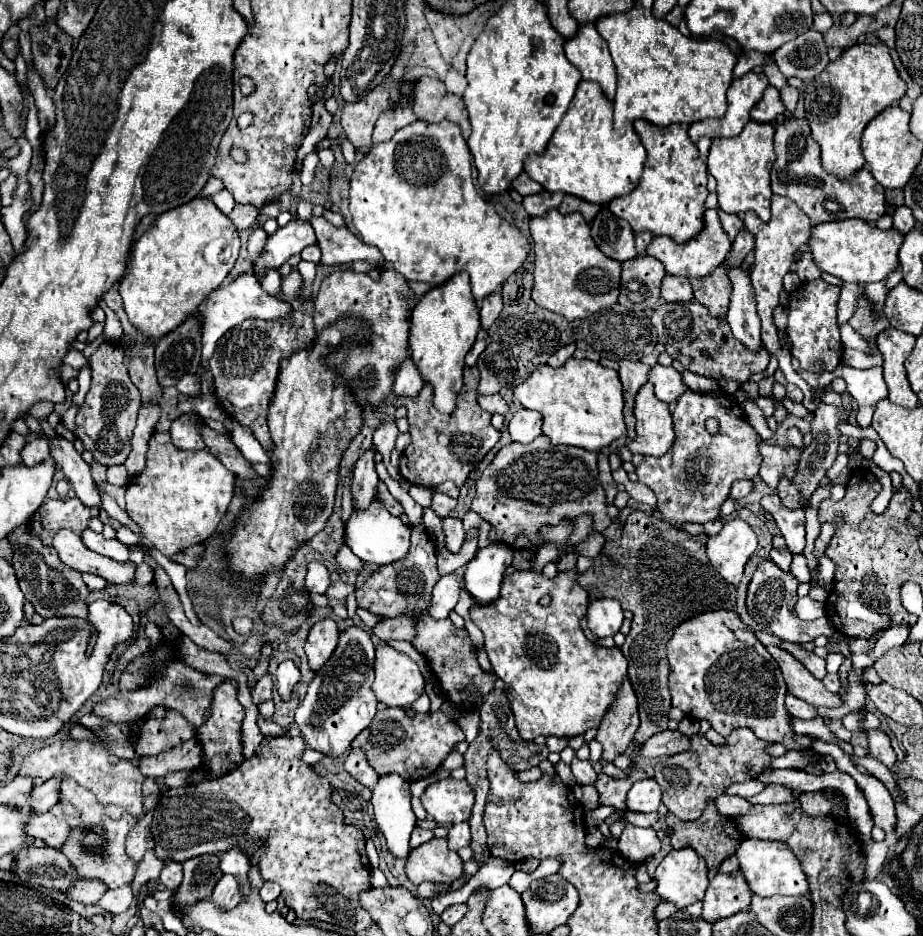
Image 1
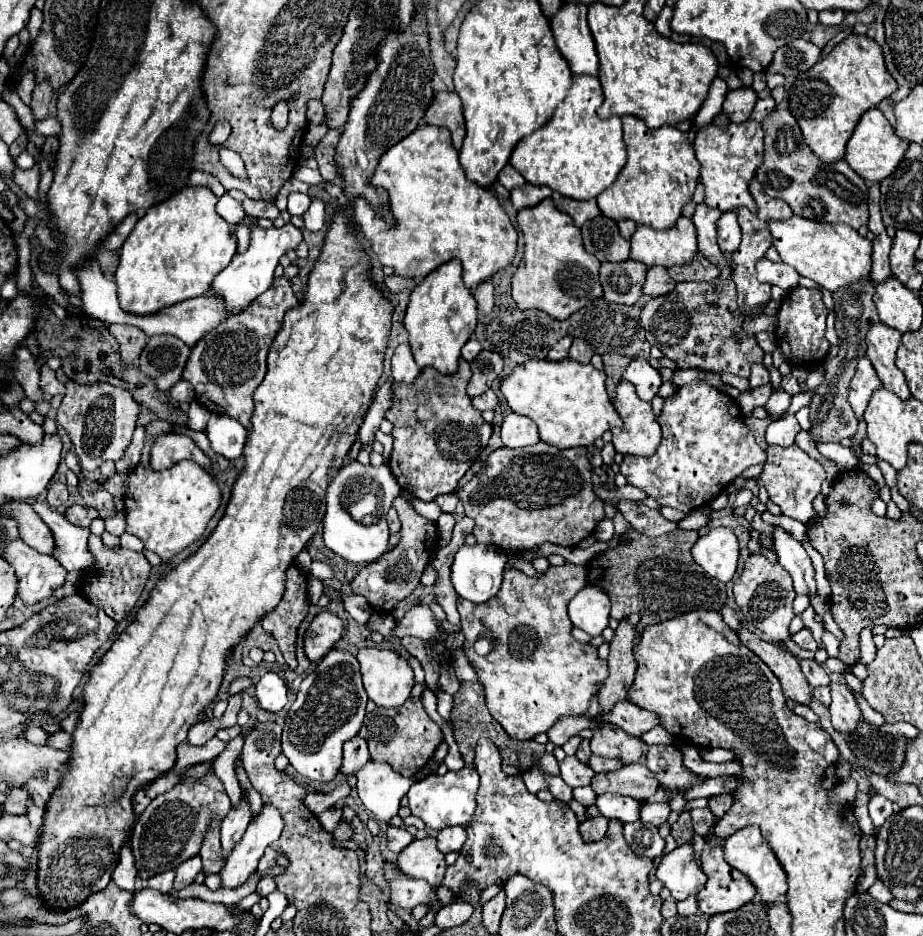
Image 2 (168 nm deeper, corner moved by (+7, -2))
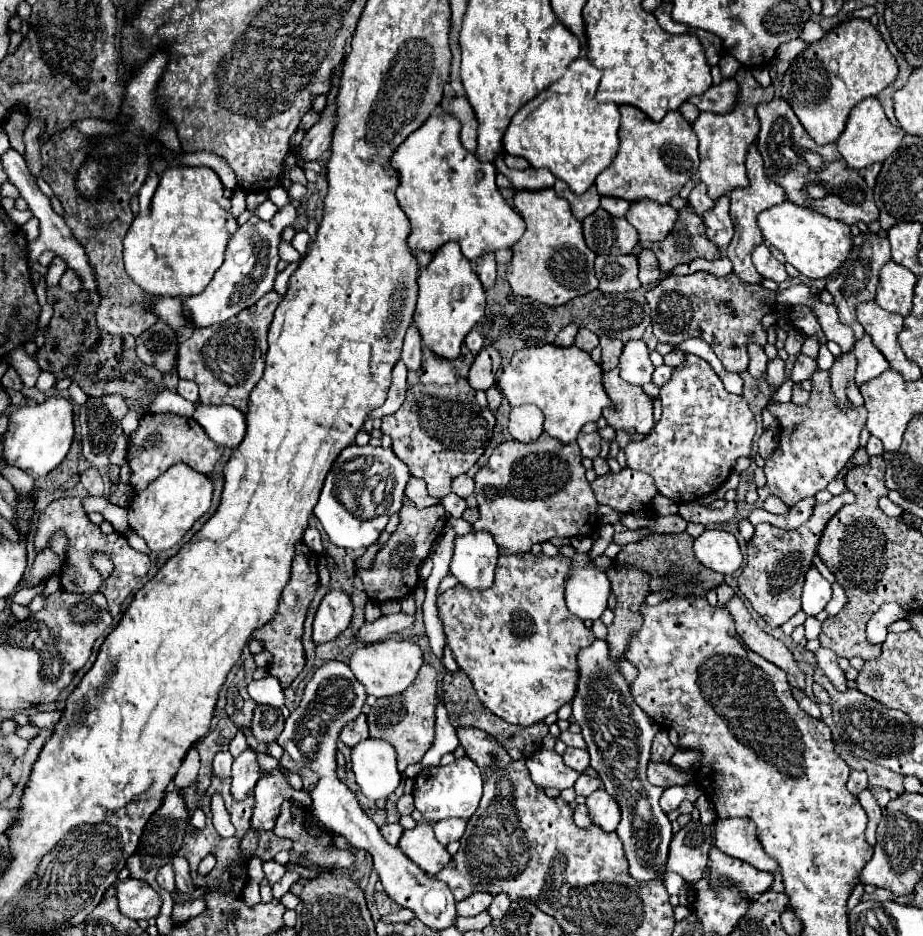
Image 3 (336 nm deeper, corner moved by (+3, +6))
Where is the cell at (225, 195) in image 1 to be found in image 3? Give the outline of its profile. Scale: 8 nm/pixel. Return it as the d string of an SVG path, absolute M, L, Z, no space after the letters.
M235 189L233 197L231 197L231 205L233 205L233 215L239 217L245 211L245 191L243 189Z

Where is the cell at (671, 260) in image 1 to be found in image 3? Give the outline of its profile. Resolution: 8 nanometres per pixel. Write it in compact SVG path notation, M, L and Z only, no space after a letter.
M637 199L629 205L625 219L637 229L641 241L661 241L673 229L677 211L671 205L661 205L649 199Z

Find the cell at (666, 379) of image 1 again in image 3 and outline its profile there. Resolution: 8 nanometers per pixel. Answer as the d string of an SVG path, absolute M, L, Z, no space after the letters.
M641 339L625 343L619 367L621 367L621 377L633 385L649 383L651 375L655 371L653 363L649 359L649 349Z

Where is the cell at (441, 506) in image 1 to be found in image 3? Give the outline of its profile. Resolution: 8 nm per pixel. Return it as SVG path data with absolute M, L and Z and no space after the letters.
M459 475L455 481L453 481L453 493L457 493L459 497L469 497L473 495L475 491L475 481L469 477L469 475Z

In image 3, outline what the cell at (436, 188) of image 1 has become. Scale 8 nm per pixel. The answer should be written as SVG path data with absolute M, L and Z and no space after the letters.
M439 113L431 115L421 129L417 129L413 135L409 135L401 147L395 151L391 163L399 173L399 189L397 189L397 201L399 207L407 213L411 221L411 235L407 239L411 251L429 251L435 253L441 245L447 241L457 241L461 245L461 251L467 259L477 259L487 251L497 251L511 247L525 231L523 219L517 215L515 209L507 205L503 195L499 193L495 185L495 165L479 161L473 153L469 153L461 141L459 141L459 129L461 123L449 115Z

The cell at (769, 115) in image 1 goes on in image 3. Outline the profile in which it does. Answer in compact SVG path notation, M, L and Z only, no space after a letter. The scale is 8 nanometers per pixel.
M723 79L719 85L711 85L703 95L689 97L687 101L693 103L699 111L725 113L727 109L733 109L735 99L737 99L735 79Z

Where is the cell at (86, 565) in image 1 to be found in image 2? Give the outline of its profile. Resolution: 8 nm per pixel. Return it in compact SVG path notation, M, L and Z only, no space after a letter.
M17 503L17 505L9 505L9 509L5 509L5 515L13 517L19 523L19 533L21 539L33 547L35 551L43 553L43 555L53 555L55 551L55 539L51 529L43 523L43 519L31 509L29 503Z

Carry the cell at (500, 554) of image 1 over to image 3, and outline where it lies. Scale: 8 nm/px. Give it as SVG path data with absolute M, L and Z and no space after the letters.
M471 531L463 537L455 537L451 573L469 589L487 589L493 585L497 555L497 543L485 531Z

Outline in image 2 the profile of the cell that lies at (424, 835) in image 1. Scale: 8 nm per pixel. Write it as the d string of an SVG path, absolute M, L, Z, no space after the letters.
M389 827L387 829L387 841L389 841L389 849L399 853L401 849L405 849L415 837L411 835L411 831L407 829L399 829L399 827Z

